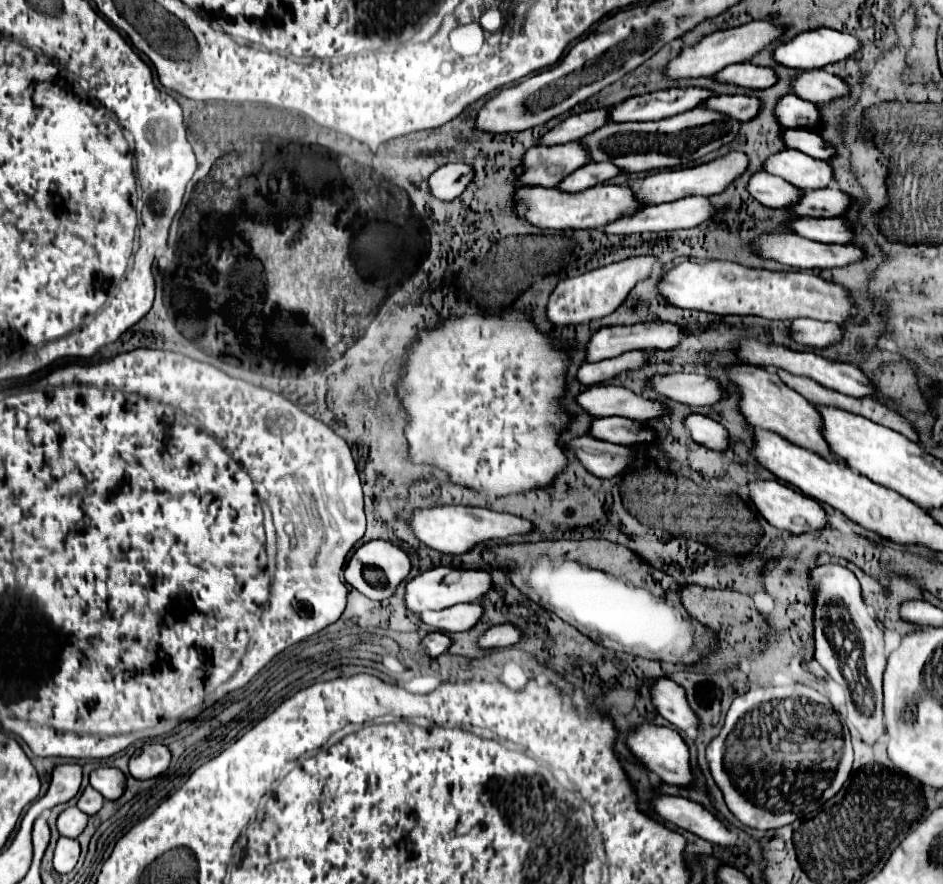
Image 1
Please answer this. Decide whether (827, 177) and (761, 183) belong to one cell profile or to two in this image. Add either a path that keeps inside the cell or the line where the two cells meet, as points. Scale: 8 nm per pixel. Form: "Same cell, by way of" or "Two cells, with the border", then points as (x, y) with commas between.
Two cells, with the border (764, 170), (778, 175), (781, 179), (788, 181), (791, 185), (795, 185), (795, 187), (799, 187), (799, 189), (804, 189), (804, 191)

